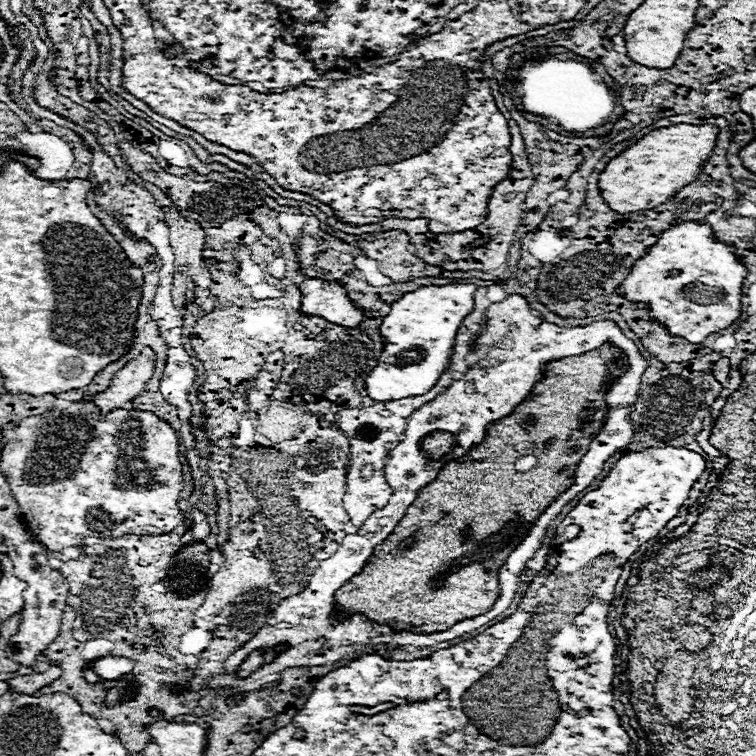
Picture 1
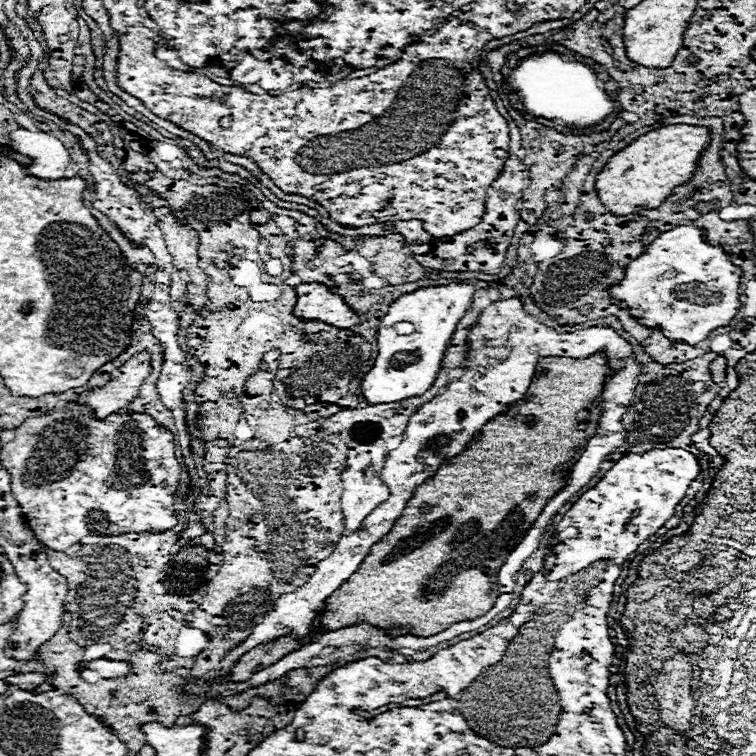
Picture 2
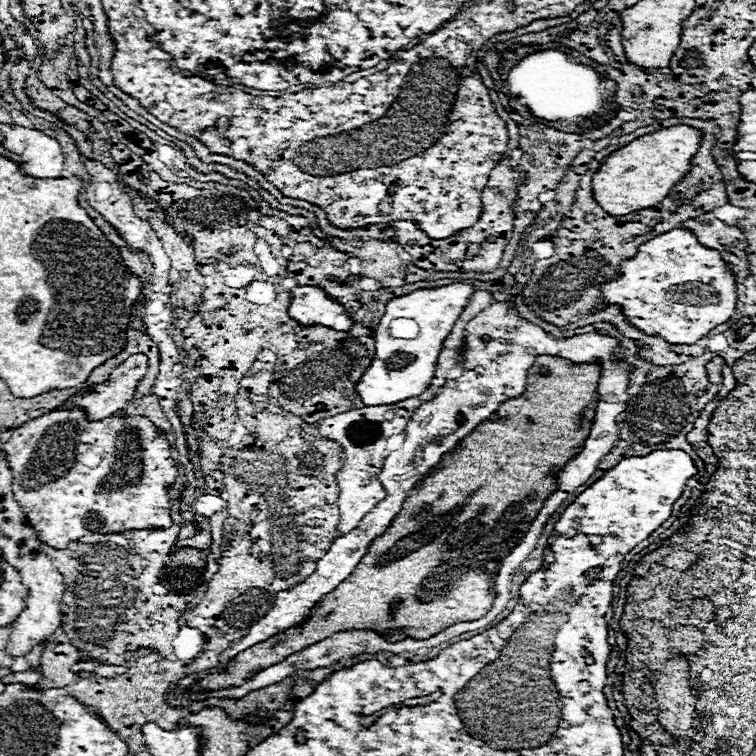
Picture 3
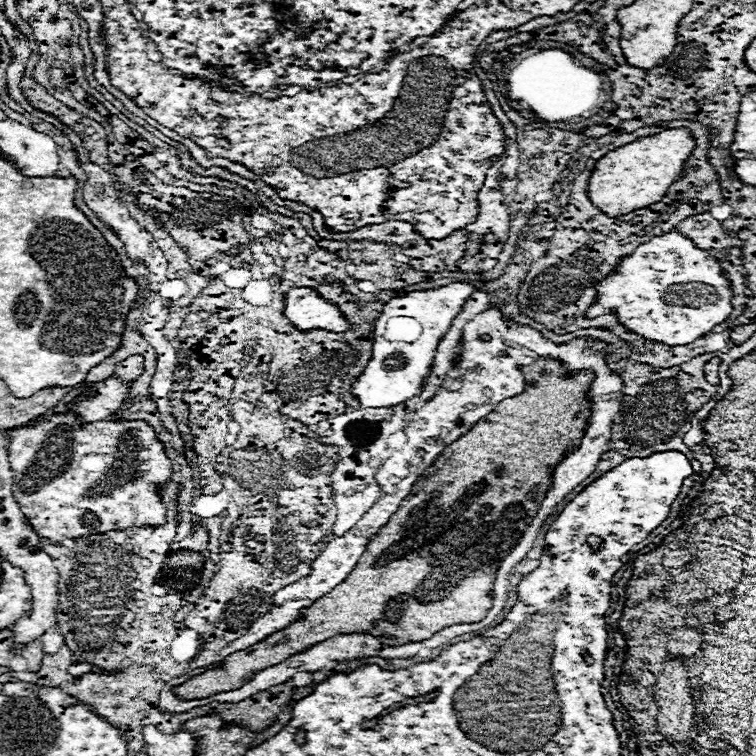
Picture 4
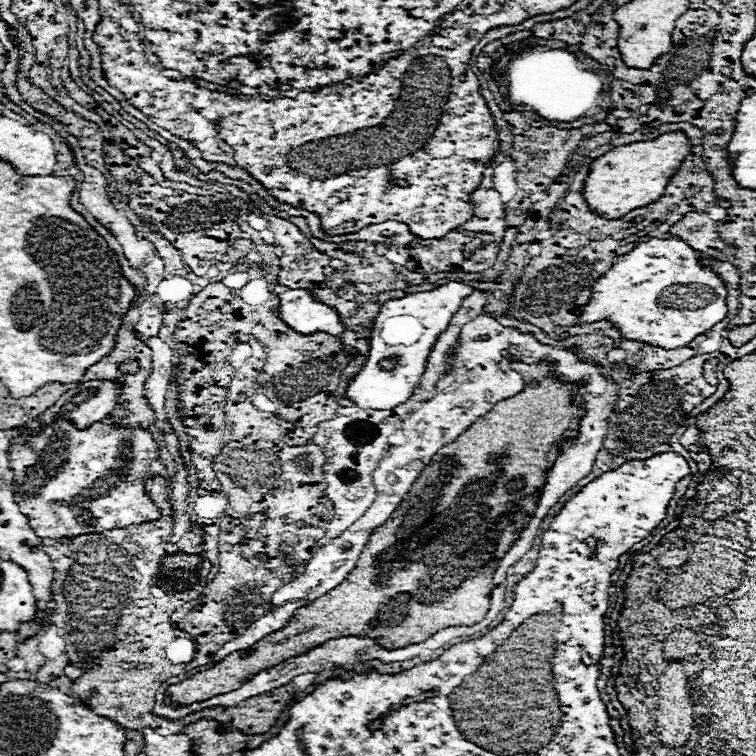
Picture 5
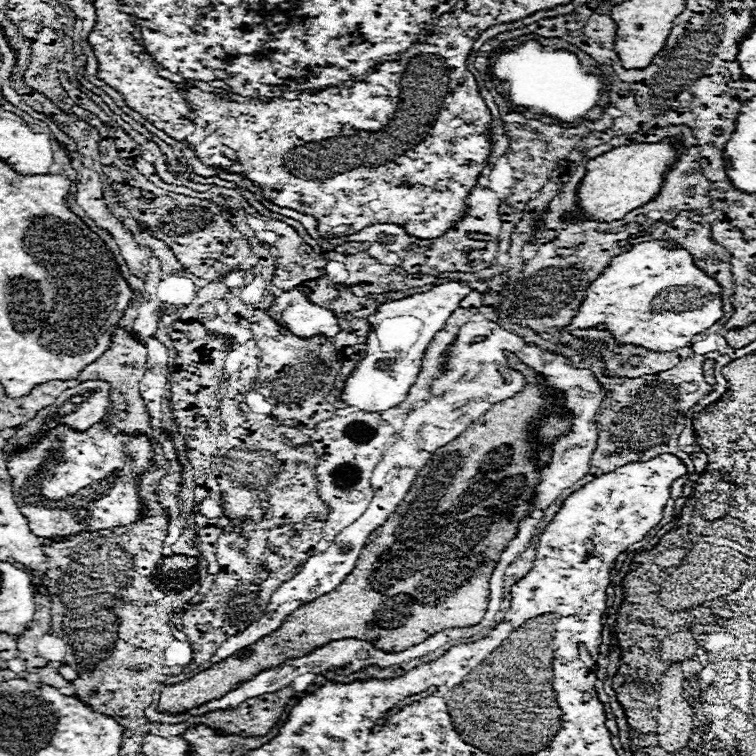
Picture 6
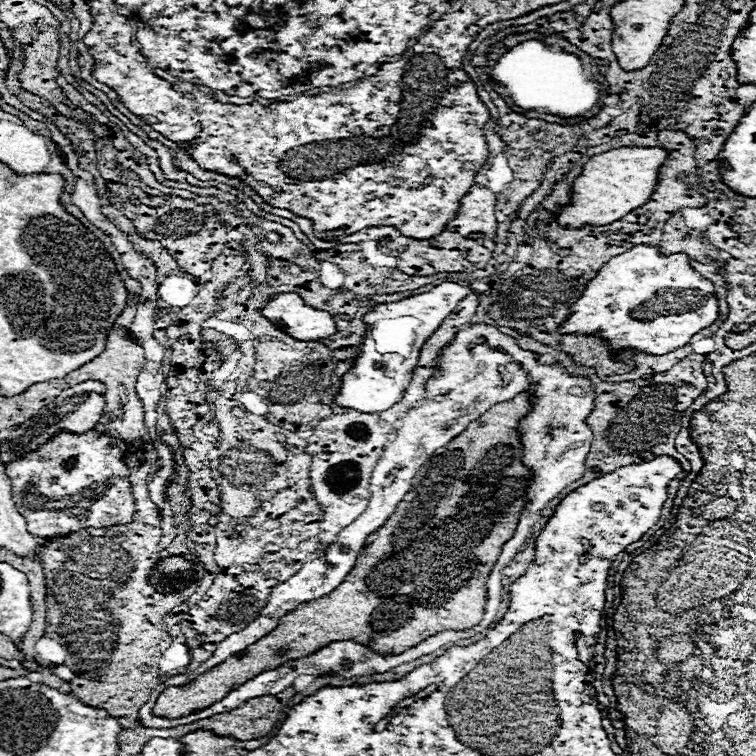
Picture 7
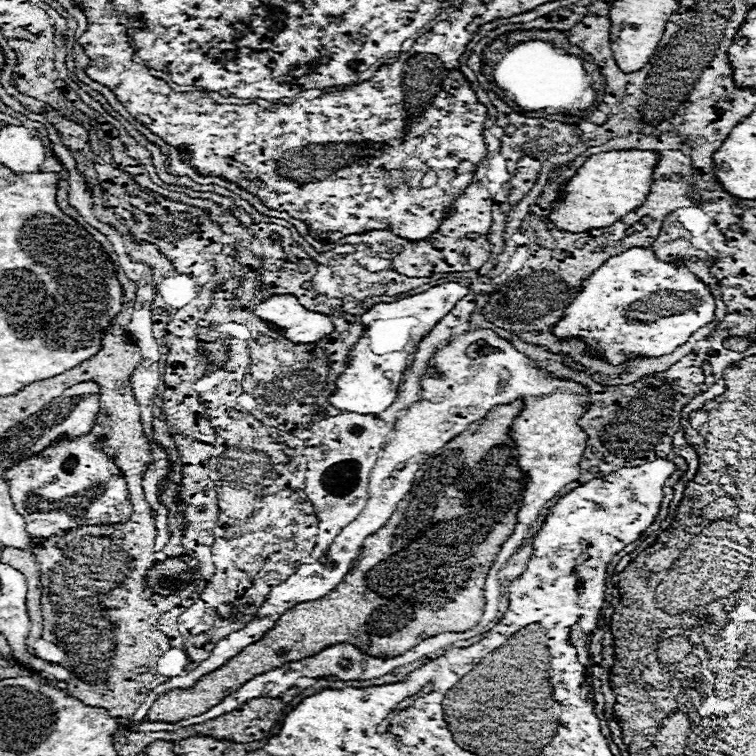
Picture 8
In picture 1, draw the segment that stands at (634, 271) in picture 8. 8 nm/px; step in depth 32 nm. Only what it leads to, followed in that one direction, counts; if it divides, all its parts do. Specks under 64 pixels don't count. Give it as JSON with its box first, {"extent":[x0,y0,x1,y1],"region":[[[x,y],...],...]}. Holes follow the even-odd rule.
{"extent":[616,222,744,344],"region":[[[682,222],[660,236],[648,254],[632,266],[616,292],[632,302],[648,302],[650,318],[664,322],[672,336],[678,334],[692,344],[702,344],[706,336],[740,318],[744,276],[742,258],[736,256],[732,244],[714,238],[710,224]]]}

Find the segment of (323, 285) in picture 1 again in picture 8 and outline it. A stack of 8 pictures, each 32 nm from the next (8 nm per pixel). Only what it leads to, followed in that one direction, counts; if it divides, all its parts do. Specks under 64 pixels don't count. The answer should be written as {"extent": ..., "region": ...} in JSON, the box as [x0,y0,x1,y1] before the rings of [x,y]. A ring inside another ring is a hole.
{"extent":[254,294,334,342],"region":[[[294,294],[272,296],[254,308],[254,314],[272,326],[292,342],[318,342],[334,332],[334,324],[326,314],[306,310]]]}

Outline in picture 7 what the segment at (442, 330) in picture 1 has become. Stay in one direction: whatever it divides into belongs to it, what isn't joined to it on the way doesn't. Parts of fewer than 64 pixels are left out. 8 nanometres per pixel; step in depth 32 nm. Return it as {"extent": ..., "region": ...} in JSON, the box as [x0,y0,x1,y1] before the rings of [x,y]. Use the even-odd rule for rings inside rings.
{"extent":[334,282,472,412],"region":[[[444,282],[440,286],[434,286],[430,292],[408,296],[398,302],[378,304],[370,314],[364,316],[368,332],[362,352],[358,354],[352,370],[342,378],[342,388],[334,402],[358,412],[384,412],[398,400],[402,400],[406,386],[410,384],[412,374],[418,366],[422,346],[444,322],[444,318],[458,306],[458,302],[470,292],[472,290],[468,286],[462,286],[458,282]]]}

